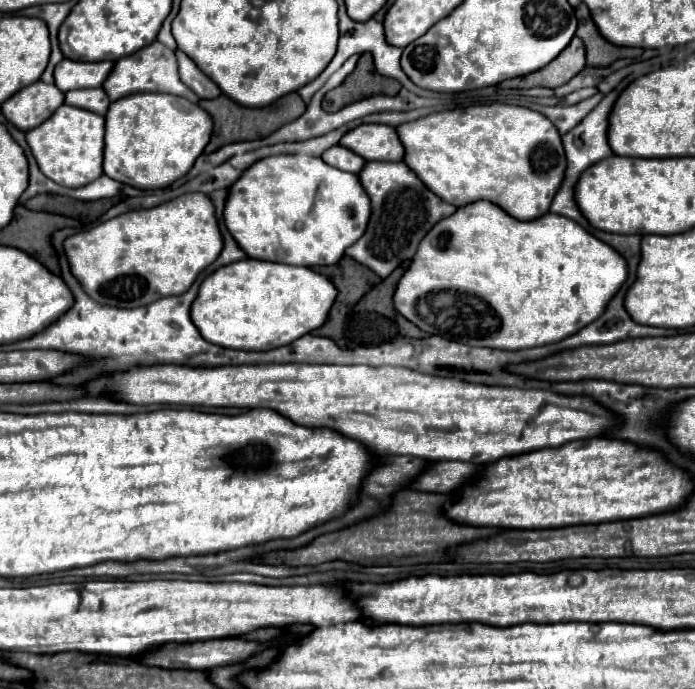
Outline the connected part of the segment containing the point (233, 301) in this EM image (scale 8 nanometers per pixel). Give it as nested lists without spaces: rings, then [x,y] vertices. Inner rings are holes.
[[[245,258],[221,266],[203,280],[191,316],[211,344],[233,350],[273,350],[321,328],[335,298],[335,284],[311,268]]]

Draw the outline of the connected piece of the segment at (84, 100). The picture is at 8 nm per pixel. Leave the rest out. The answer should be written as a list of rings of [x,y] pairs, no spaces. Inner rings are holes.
[[[85,88],[85,90],[69,90],[65,92],[65,104],[91,110],[95,114],[107,114],[109,110],[109,96],[103,88]]]

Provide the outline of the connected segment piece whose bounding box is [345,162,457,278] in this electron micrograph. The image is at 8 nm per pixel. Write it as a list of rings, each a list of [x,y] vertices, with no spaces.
[[[367,162],[359,172],[359,180],[371,198],[373,214],[367,232],[345,254],[373,270],[379,278],[387,278],[397,266],[409,262],[425,234],[457,210],[453,204],[435,196],[405,162]]]

